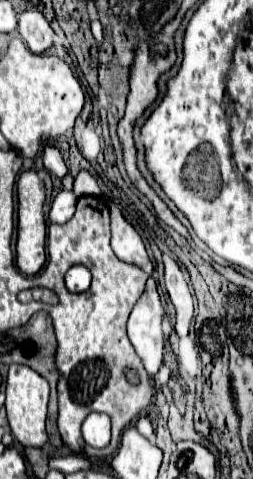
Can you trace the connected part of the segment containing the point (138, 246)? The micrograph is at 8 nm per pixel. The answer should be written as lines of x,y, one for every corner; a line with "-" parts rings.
108,202
107,206
110,212
111,248
113,248
115,256
121,262
135,264
135,266
143,268
151,276
153,274
153,264
151,264
149,256
147,256
147,250
145,250
145,244
143,244
141,236
123,218
118,205

